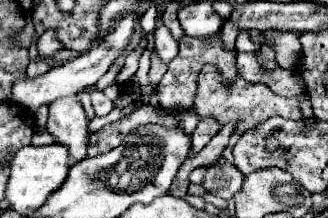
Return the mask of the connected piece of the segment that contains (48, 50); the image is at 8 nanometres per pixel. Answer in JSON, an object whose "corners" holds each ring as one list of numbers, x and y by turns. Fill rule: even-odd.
{"corners":[[46,29,38,39,38,55,40,57,52,57,60,49,64,49,64,45,60,45,60,41,56,37,56,31,54,29]]}

